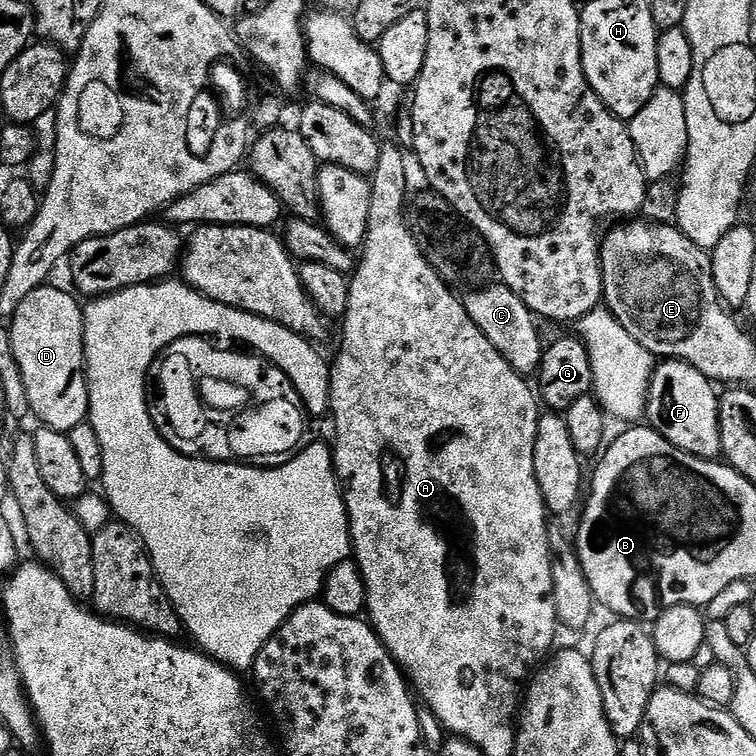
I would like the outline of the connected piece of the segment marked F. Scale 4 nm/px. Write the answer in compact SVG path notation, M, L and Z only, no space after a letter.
M665 359L652 374L652 390L648 393L647 423L674 446L703 460L717 459L724 451L724 436L720 432L720 396L717 385L707 380L694 366L683 360Z

